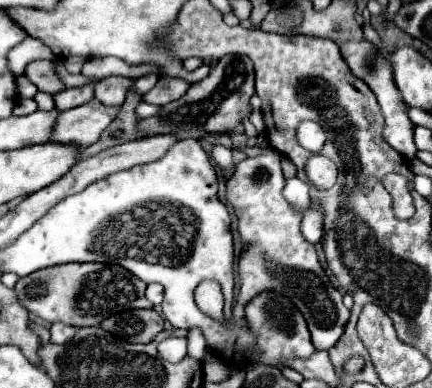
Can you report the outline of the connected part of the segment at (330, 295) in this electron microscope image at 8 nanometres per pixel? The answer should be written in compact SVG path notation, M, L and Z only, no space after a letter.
M262 149L262 155L240 161L232 177L226 181L226 199L234 207L240 239L246 247L238 265L240 295L234 307L234 317L242 317L246 303L254 299L254 295L260 295L262 291L282 293L304 315L312 333L312 343L318 351L322 351L338 343L350 311L342 303L342 293L334 289L326 271L322 269L314 245L308 243L300 233L302 213L286 203L282 195L286 179L282 175L280 159L282 155L276 149Z

